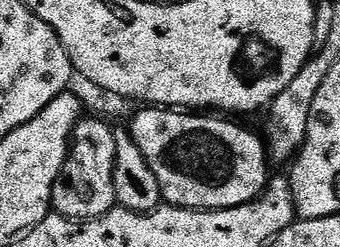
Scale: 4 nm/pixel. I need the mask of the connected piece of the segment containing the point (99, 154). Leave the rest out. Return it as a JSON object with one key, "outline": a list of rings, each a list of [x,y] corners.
{"outline":[[[80,117],[71,133],[65,164],[53,184],[51,204],[54,213],[60,214],[62,218],[85,222],[116,209],[113,188],[113,168],[117,160],[115,135],[109,123],[102,122],[99,118]]]}

